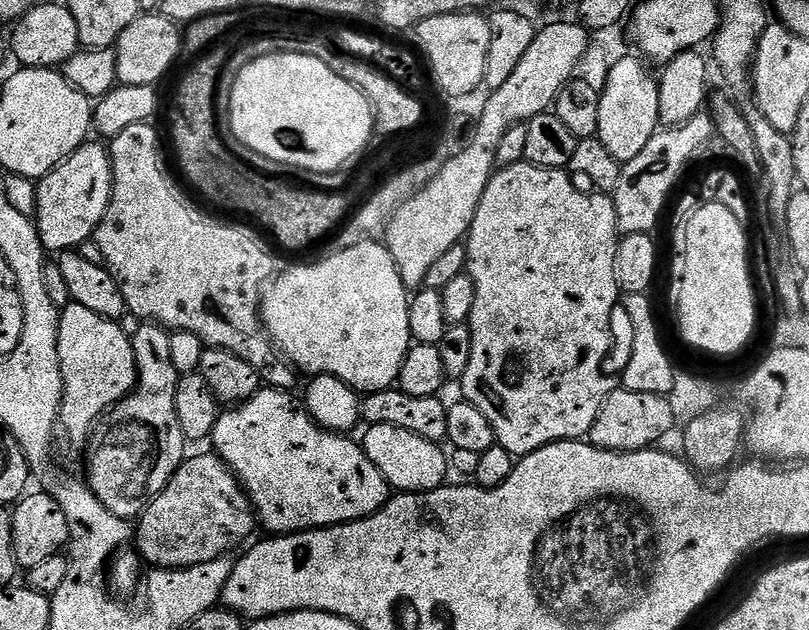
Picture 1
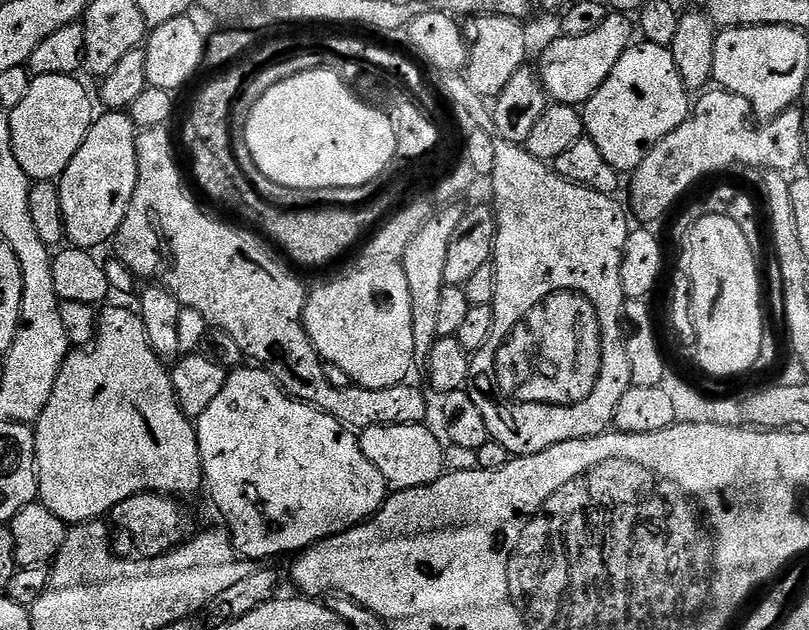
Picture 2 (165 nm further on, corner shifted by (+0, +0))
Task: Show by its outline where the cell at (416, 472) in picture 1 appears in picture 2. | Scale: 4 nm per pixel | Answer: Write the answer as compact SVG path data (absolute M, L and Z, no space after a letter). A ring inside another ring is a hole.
M427 423L410 426L370 426L359 433L360 449L382 474L389 489L417 488L443 476L445 445L428 429Z

